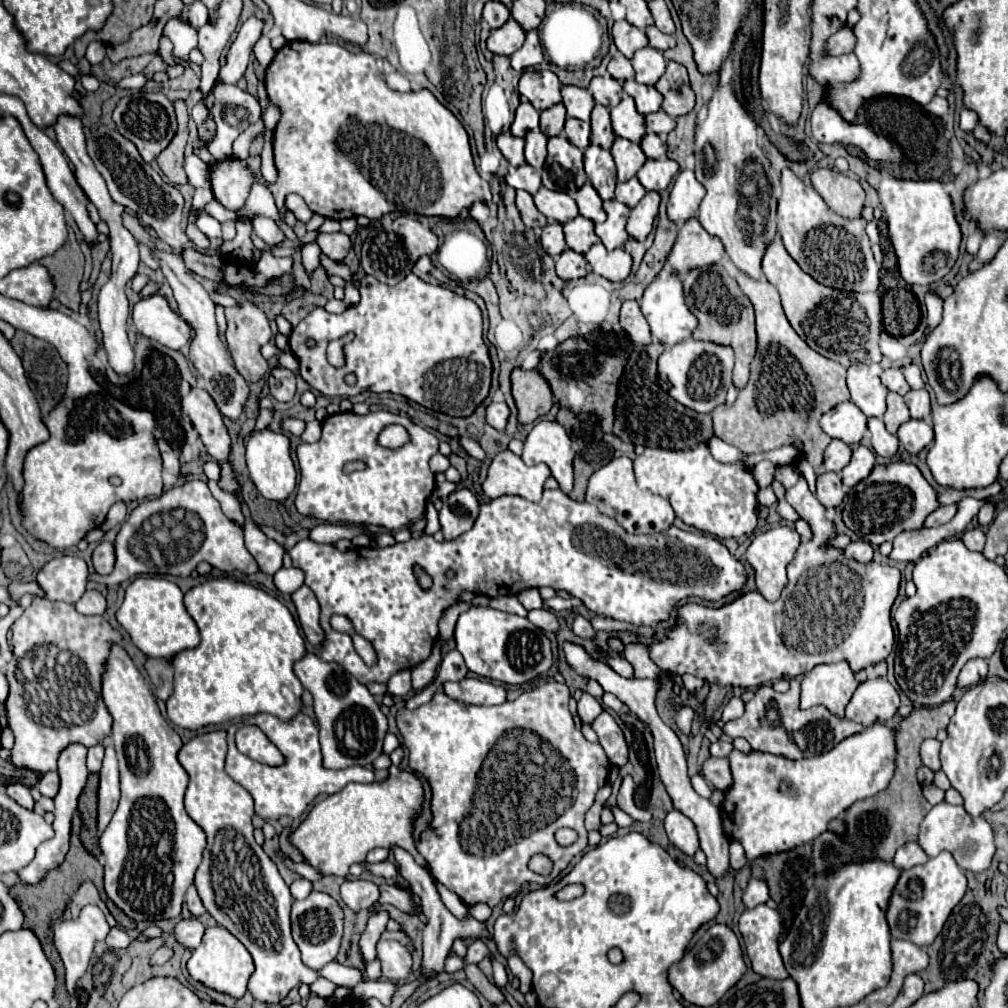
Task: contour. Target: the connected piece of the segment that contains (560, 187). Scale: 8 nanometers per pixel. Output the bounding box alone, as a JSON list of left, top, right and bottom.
[542,133,586,197]

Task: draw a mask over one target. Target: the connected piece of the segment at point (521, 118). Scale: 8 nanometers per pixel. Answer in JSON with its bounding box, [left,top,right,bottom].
[512,101,540,137]

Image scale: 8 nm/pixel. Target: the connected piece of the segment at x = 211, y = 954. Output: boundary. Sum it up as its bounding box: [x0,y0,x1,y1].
[188,925,254,997]

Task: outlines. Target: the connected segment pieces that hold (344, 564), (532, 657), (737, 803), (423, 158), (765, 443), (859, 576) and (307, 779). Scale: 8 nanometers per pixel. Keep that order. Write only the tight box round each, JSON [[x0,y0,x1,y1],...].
[[288,477,746,685],[454,607,552,685],[720,719,896,859],[210,43,492,221],[712,271,850,473],[650,477,902,689],[224,713,374,821]]

